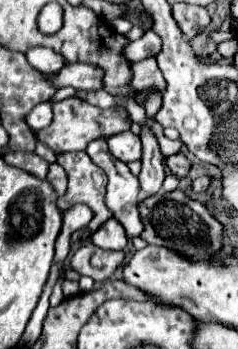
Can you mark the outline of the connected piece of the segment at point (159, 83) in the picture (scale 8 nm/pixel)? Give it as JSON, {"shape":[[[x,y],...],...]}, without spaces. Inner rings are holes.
{"shape":[[[149,56],[149,58],[133,64],[133,86],[143,92],[149,86],[157,86],[157,90],[165,90],[165,78],[163,78],[161,70],[157,70],[155,56]]]}

